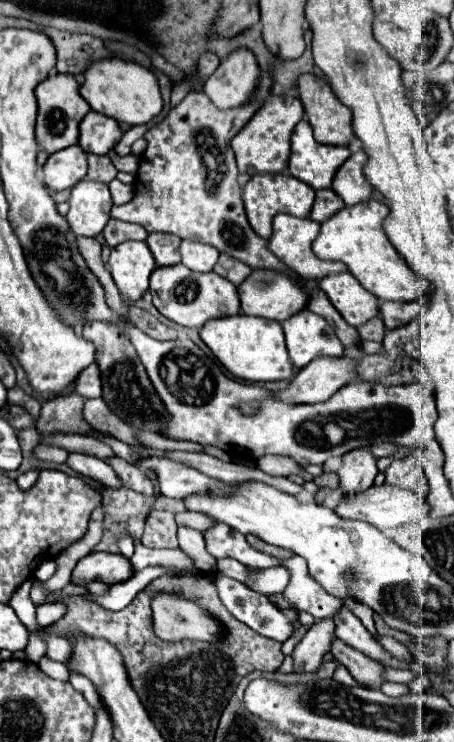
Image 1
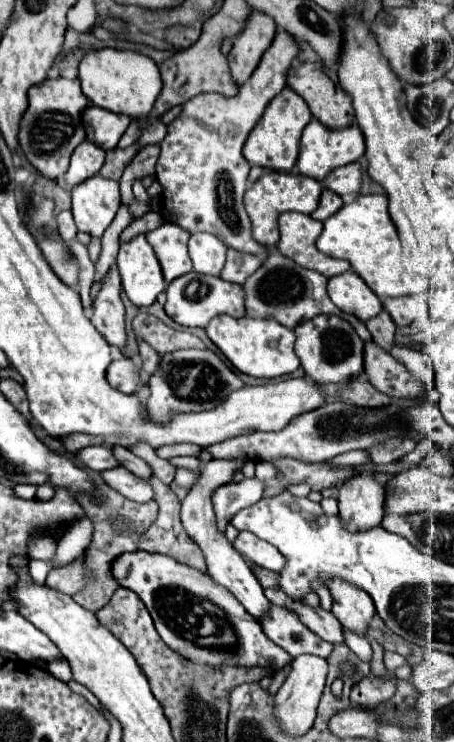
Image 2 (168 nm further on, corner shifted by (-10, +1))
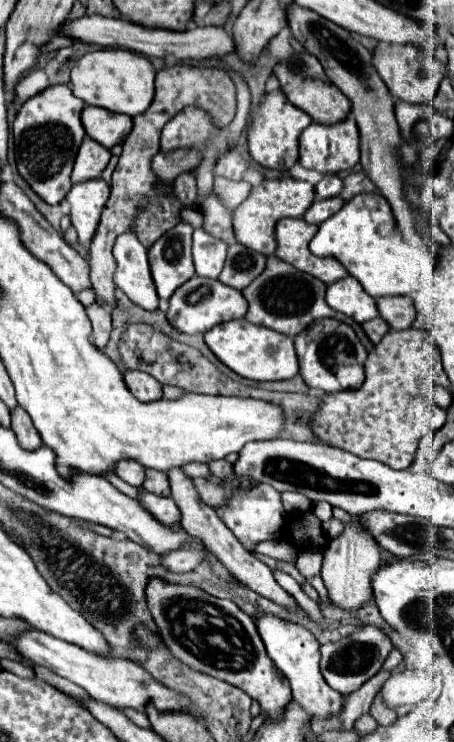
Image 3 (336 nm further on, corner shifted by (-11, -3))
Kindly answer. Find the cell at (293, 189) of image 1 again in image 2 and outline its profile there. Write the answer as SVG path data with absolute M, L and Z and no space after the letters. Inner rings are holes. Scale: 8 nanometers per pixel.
M271 171L261 175L251 189L245 191L245 211L251 217L251 229L253 229L253 237L257 243L265 245L265 247L273 247L277 243L277 217L285 211L299 211L299 213L313 213L319 197L321 197L323 185L311 177L305 175L291 175L291 173L283 173L283 171Z

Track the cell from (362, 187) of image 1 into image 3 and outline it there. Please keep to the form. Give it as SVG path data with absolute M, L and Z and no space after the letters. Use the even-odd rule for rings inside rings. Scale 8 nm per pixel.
M324 175L318 183L316 183L316 199L328 199L328 197L336 197L340 195L344 183L338 175Z

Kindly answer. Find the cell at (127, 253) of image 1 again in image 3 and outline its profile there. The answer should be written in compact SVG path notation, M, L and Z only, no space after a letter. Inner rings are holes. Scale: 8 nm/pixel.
M126 231L116 239L114 257L118 263L114 283L120 287L132 303L146 311L158 309L158 293L154 287L152 271L148 265L146 247L140 243L134 231Z

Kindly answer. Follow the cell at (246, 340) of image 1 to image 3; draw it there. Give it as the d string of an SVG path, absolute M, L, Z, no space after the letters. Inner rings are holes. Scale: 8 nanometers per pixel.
M236 319L212 327L204 333L204 339L214 355L240 377L252 381L280 381L298 375L298 357L292 337L276 333L274 329L248 323L246 319Z

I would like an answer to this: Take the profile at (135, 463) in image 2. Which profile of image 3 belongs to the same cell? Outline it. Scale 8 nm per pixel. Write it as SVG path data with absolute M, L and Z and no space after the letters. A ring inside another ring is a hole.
M148 469L146 471L146 479L142 485L146 491L156 493L156 495L170 495L170 483L168 483L168 475L164 471L156 471L156 469Z

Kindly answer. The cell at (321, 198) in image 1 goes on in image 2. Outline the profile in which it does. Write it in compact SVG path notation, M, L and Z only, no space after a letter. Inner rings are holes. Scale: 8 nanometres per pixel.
M323 189L321 199L319 199L319 207L311 213L311 217L317 219L317 221L325 221L333 213L337 213L341 207L343 207L343 199L337 193L331 193L329 189Z

